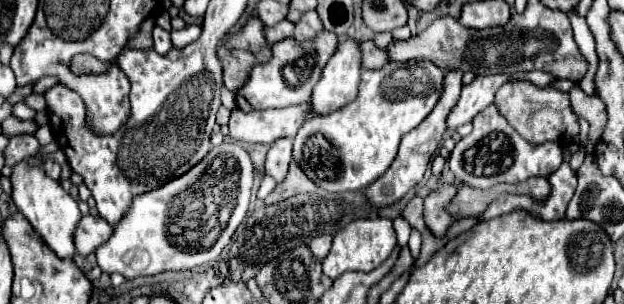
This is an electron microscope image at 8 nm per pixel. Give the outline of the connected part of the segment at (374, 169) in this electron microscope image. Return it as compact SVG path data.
M417 59L417 61L405 61L405 63L389 63L383 69L369 71L365 69L361 75L359 95L353 103L349 103L343 109L337 109L327 115L315 115L313 119L305 121L293 141L293 159L299 163L299 167L305 171L305 175L321 189L327 189L331 193L341 191L361 191L369 187L395 159L399 141L405 133L415 129L437 105L443 93L443 69L437 65Z

